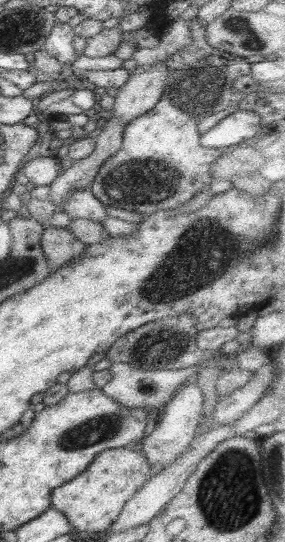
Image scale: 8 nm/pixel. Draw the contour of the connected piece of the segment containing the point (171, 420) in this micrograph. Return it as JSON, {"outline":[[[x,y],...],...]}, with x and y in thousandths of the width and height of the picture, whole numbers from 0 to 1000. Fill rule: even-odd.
{"outline":[[[656,707],[582,745],[582,756],[565,766],[558,780],[537,784],[512,806],[495,814],[498,834],[519,854],[568,856],[572,863],[600,856],[639,834],[660,828],[684,808],[702,777],[712,773],[712,725],[691,707]]]}

